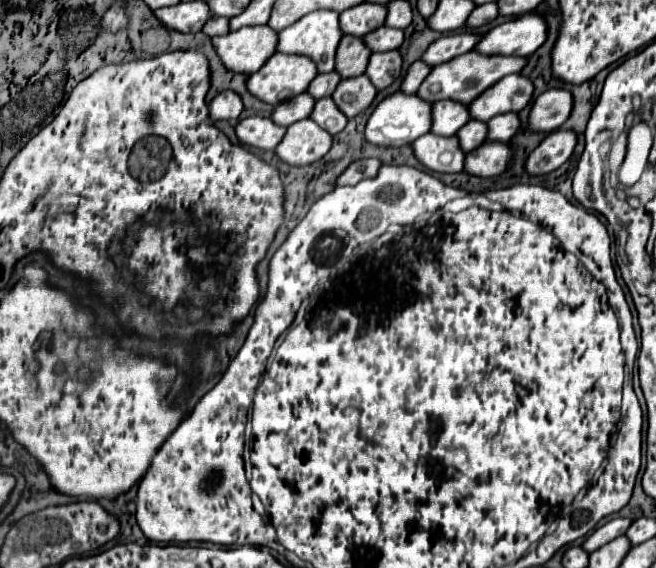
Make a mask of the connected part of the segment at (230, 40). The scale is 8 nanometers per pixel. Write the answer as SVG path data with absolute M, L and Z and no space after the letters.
M268 26L240 28L212 38L212 44L226 70L252 74L276 52L278 34Z

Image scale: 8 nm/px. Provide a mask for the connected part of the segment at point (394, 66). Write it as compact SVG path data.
M390 50L390 52L376 52L370 56L368 66L366 66L366 76L370 78L370 82L382 90L386 86L392 84L392 80L400 74L402 68L402 56L398 50Z

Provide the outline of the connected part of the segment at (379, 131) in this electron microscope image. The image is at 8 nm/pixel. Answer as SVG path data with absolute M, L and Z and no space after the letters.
M402 92L390 94L382 102L378 102L374 112L370 114L366 130L364 130L364 138L374 146L384 146L384 148L406 146L430 130L430 108L432 104L424 102L416 94L412 96L402 94Z

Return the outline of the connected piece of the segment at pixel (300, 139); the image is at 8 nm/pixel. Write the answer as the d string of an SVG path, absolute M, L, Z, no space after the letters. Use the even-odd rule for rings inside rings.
M306 118L286 128L286 136L274 150L278 158L290 166L306 166L320 160L332 146L332 136L314 120Z

